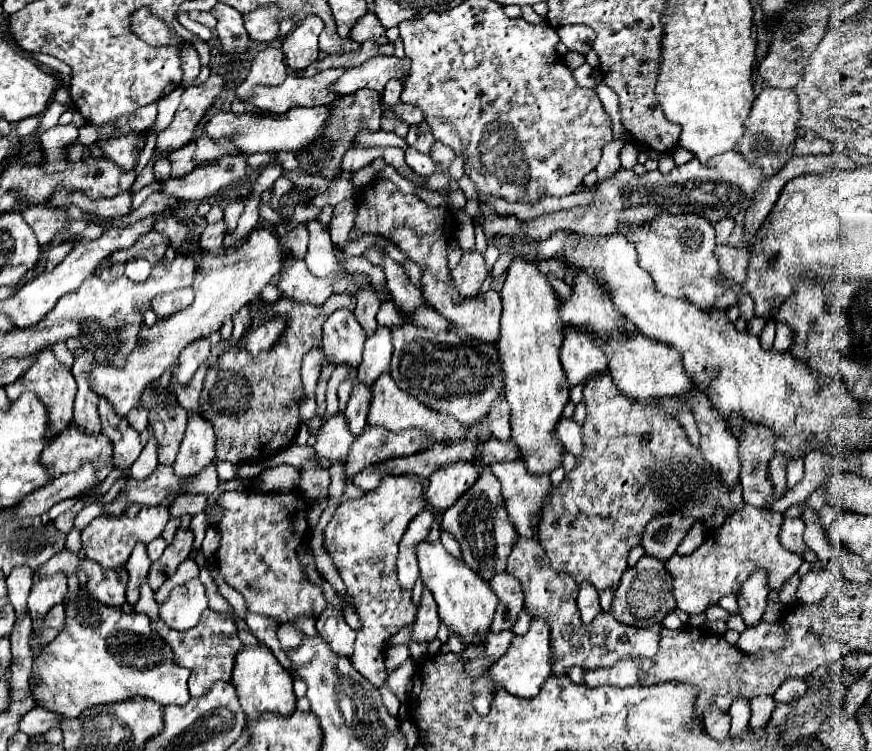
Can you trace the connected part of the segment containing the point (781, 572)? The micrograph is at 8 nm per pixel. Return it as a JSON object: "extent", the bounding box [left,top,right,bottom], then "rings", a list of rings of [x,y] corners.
{"extent":[666,505,802,615],"rings":[[[744,505],[742,511],[734,513],[720,529],[716,529],[716,539],[706,539],[690,555],[674,553],[666,561],[666,571],[672,577],[672,595],[676,599],[676,607],[688,615],[702,613],[710,605],[716,605],[720,597],[738,593],[746,577],[756,569],[764,569],[768,573],[768,585],[772,589],[780,589],[802,565],[800,555],[786,551],[780,545],[780,525],[782,513],[770,513]]]}

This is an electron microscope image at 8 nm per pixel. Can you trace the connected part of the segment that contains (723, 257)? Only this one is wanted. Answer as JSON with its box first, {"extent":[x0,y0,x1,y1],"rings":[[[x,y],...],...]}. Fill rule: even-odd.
{"extent":[714,245,750,283],"rings":[[[716,245],[714,253],[716,253],[716,259],[720,261],[720,271],[724,273],[724,277],[734,281],[734,283],[744,283],[750,251],[736,249],[736,247],[726,247],[726,245],[724,247]]]}

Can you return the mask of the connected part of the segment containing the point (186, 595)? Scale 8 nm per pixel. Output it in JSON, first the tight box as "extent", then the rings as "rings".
{"extent":[160,579,206,631],"rings":[[[192,579],[182,587],[174,587],[170,597],[160,605],[160,619],[176,631],[192,629],[206,611],[206,593],[200,579]]]}

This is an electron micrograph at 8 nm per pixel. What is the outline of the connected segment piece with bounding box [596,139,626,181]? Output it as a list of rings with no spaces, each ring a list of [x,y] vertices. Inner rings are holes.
[[[614,139],[614,141],[610,141],[608,145],[604,145],[604,149],[602,149],[602,159],[600,159],[600,163],[596,165],[598,181],[604,181],[608,175],[612,177],[612,175],[620,169],[618,153],[620,153],[620,149],[622,149],[624,145],[626,145],[624,139]]]

